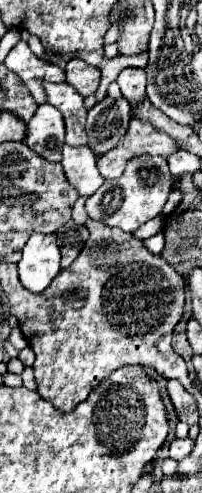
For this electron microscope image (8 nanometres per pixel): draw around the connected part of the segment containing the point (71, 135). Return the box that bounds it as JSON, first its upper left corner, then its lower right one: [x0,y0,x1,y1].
[44,82,88,146]

